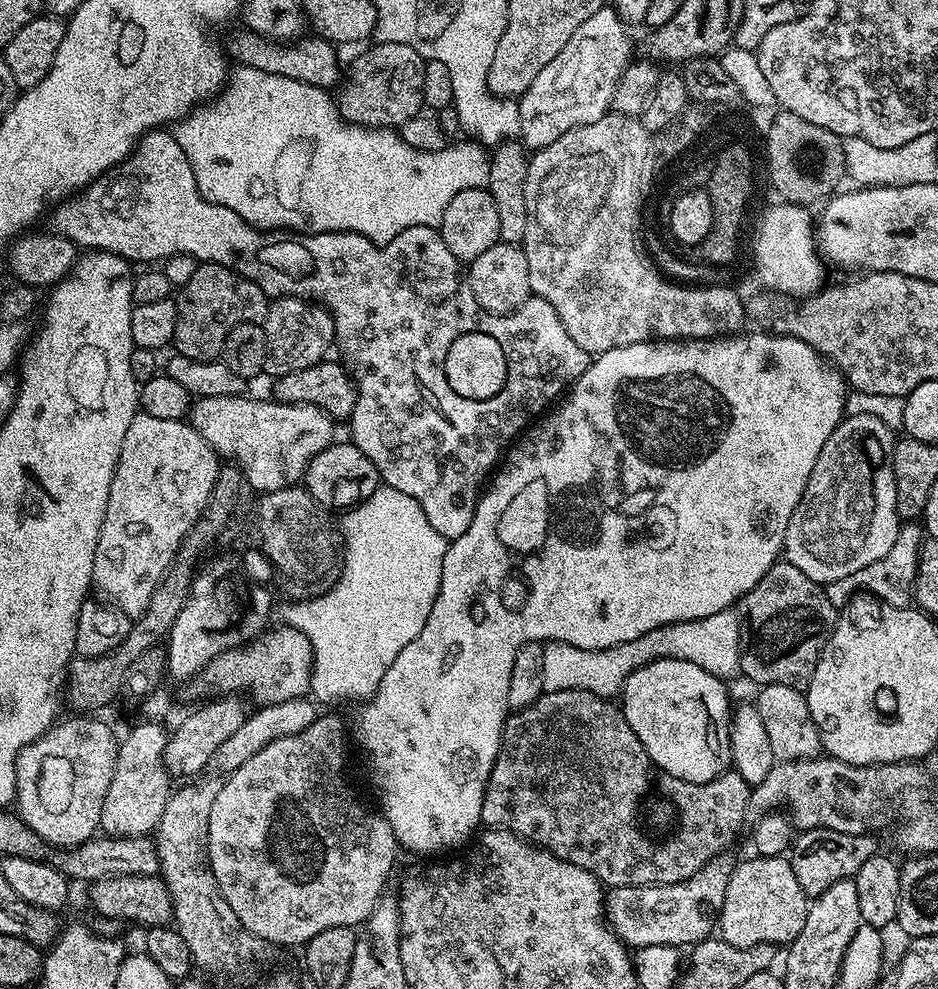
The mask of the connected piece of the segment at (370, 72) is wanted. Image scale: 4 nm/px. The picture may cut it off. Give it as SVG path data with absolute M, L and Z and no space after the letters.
M379 42L373 43L373 48L368 48L352 65L347 65L346 75L338 88L338 107L340 119L347 120L349 124L358 124L361 128L390 128L404 124L407 120L413 120L421 115L425 107L422 94L422 78L424 77L424 65L426 56L423 56L415 47L415 43L409 42Z

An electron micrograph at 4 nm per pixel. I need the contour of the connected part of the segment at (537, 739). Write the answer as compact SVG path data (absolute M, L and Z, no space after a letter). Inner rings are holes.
M558 690L545 691L530 706L513 711L504 722L498 758L490 770L484 795L483 819L492 820L488 822L508 829L516 836L523 836L537 848L547 848L555 856L594 873L601 885L611 886L613 889L624 888L627 884L680 884L686 878L698 874L698 870L702 870L714 857L721 855L727 849L724 847L739 834L740 827L748 816L750 785L735 770L726 770L705 784L686 782L682 778L666 774L648 757L646 750L638 742L638 736L634 734L634 730L630 730L630 724L626 722L623 711L612 704L615 703L611 699L595 696L593 692L586 690Z

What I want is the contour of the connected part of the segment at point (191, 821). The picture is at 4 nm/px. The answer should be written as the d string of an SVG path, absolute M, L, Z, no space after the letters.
M203 780L185 783L188 784L185 788L177 792L175 789L169 795L160 826L154 833L160 863L159 877L170 890L174 927L186 942L193 961L212 972L232 972L236 964L252 964L255 960L266 959L274 948L268 941L246 930L246 926L238 922L238 914L230 910L230 902L222 898L222 890L208 861L210 809L214 807L221 781Z

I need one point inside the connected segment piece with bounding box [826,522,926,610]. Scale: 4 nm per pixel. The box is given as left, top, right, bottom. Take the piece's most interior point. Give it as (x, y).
(891, 579)

